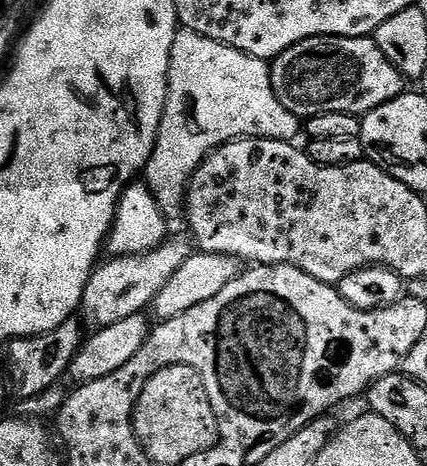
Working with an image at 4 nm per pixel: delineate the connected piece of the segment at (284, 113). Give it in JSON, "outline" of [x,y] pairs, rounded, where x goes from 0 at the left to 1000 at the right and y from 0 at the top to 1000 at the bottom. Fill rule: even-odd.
{"outline":[[[419,60],[417,71],[407,79],[403,109],[398,112],[398,180],[389,185],[389,236],[379,240],[379,270],[370,283],[365,315],[356,324],[351,345],[344,350],[337,365],[337,393],[351,403],[351,414],[382,459],[396,461],[396,457],[412,455],[415,448],[419,455],[419,451],[429,446],[436,427],[445,382],[452,380],[454,369],[471,358],[485,335],[504,326],[513,315],[529,315],[555,303],[560,294],[625,294],[639,303],[686,305],[691,300],[689,292],[693,292],[696,285],[703,285],[703,255],[684,238],[674,238],[663,230],[656,221],[656,212],[646,212],[642,189],[632,176],[632,139],[625,137],[625,133],[611,131],[607,122],[585,122],[578,114],[564,114],[560,105],[546,105],[525,92],[499,88],[466,71],[452,71],[447,62]]]}

